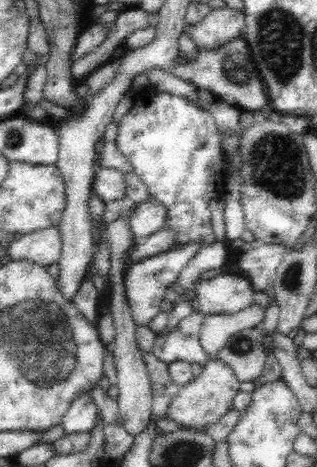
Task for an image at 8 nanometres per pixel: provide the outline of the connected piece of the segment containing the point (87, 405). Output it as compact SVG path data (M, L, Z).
M80 394L62 418L65 433L91 432L99 414L94 399L89 394Z

